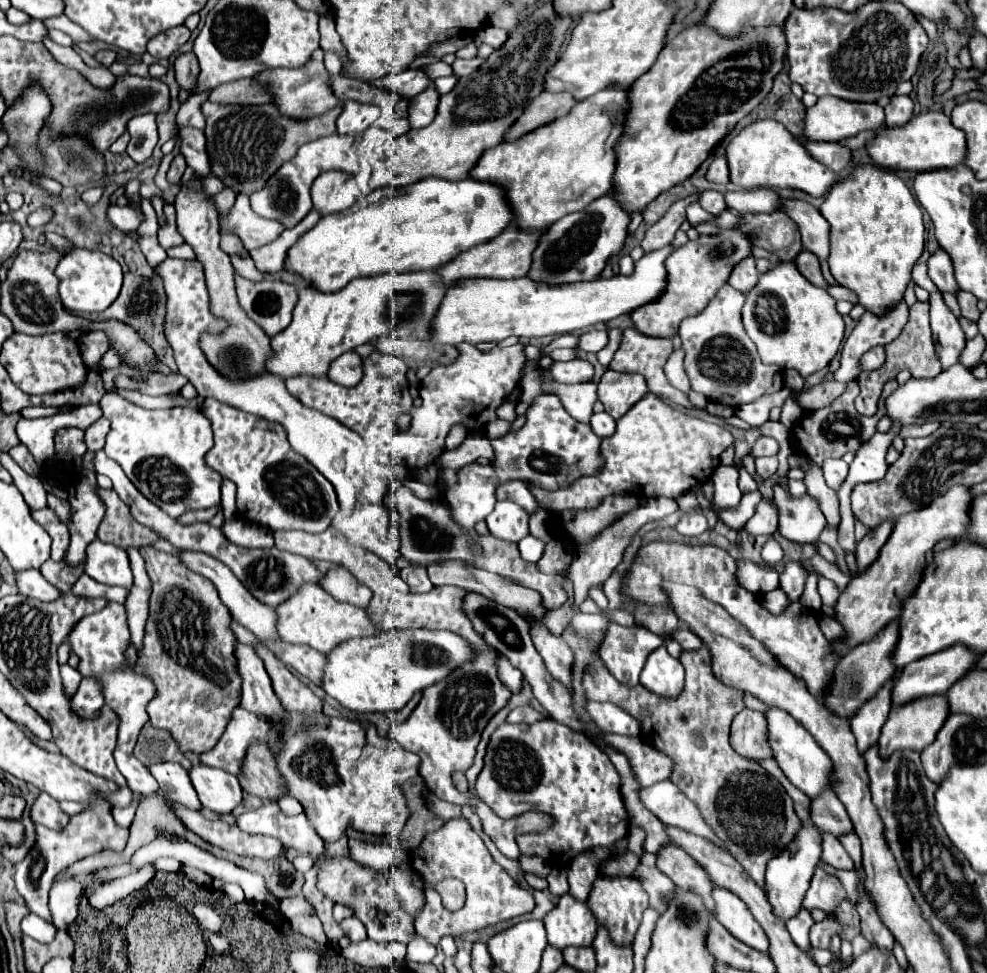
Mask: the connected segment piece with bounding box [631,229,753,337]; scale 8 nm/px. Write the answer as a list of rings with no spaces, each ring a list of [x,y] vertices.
[[[725,229],[719,235],[701,235],[697,241],[687,241],[683,247],[675,249],[667,257],[669,281],[663,297],[631,313],[635,327],[649,337],[673,337],[685,317],[697,315],[707,307],[721,285],[729,279],[733,267],[751,255],[751,247],[751,239],[747,239],[741,229]]]

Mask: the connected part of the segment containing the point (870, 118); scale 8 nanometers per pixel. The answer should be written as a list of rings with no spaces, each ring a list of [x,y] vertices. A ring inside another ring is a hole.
[[[819,97],[813,107],[805,113],[805,129],[803,129],[803,143],[807,141],[841,141],[847,137],[855,137],[859,131],[877,129],[885,123],[883,109],[875,103],[851,103],[839,97]]]

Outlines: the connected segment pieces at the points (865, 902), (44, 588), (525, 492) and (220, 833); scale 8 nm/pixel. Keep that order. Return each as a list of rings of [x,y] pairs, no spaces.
[[[861,885],[861,901],[857,905],[857,911],[861,915],[861,935],[871,943],[875,945],[877,949],[883,949],[883,951],[891,951],[893,949],[893,935],[887,931],[887,927],[881,923],[877,911],[875,911],[875,905],[871,903],[871,899],[867,897],[867,893],[863,891],[863,885]]]
[[[27,569],[23,573],[17,573],[15,581],[17,581],[17,591],[25,597],[39,601],[55,601],[59,597],[59,591],[51,583],[47,583],[37,569]]]
[[[507,481],[503,485],[499,485],[497,489],[497,501],[515,501],[519,503],[527,513],[535,513],[539,509],[535,497],[531,495],[531,491],[527,489],[525,481]]]
[[[171,805],[179,819],[207,843],[227,849],[235,855],[243,857],[259,857],[259,859],[275,859],[283,856],[284,846],[274,837],[265,835],[247,835],[237,827],[223,825],[221,821],[209,821],[201,813],[187,811],[181,805]]]

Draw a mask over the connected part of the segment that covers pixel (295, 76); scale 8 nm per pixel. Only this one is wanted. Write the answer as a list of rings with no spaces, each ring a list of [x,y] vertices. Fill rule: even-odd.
[[[317,49],[313,53],[313,59],[307,65],[303,65],[301,69],[267,69],[267,71],[255,75],[255,79],[259,83],[269,85],[269,91],[275,95],[273,103],[281,109],[281,113],[285,113],[287,117],[293,117],[293,119],[309,119],[309,117],[315,117],[319,113],[333,109],[337,105],[337,99],[327,85],[327,77],[329,77],[329,73],[323,65],[321,49]]]

